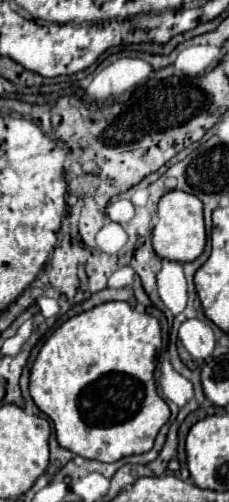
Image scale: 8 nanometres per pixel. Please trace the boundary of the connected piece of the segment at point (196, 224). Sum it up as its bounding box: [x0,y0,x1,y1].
[153,191,205,263]

